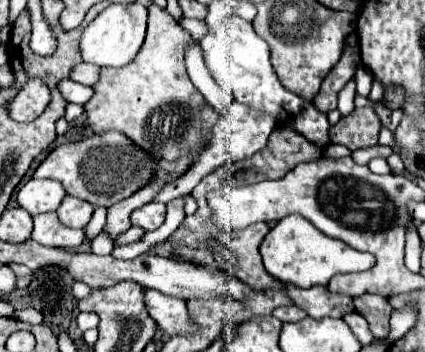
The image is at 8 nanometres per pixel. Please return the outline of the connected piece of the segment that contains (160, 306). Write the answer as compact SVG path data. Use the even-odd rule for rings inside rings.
M144 289L144 303L150 317L160 325L164 335L186 335L198 329L190 321L186 313L186 303L182 299L166 297L156 289Z

